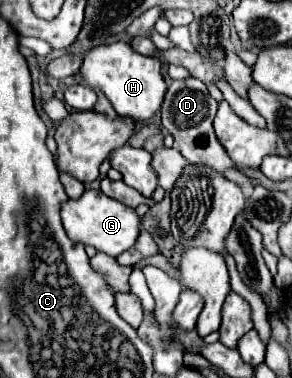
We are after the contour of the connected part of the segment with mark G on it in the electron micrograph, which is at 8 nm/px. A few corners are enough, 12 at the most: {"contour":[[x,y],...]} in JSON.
{"contour":[[85,190],[63,202],[73,242],[109,256],[141,230],[133,208]]}

